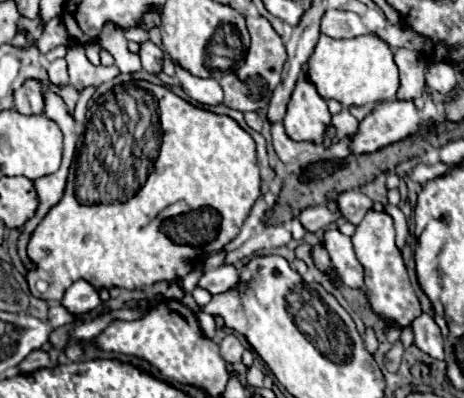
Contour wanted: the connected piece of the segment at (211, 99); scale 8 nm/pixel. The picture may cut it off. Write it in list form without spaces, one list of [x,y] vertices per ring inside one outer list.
[[[180,65],[176,67],[176,81],[180,83],[180,87],[186,91],[186,95],[202,105],[216,105],[222,103],[222,87],[218,81],[214,81],[214,77],[202,79],[202,77],[194,77],[190,73],[186,73],[186,69],[182,69]]]

